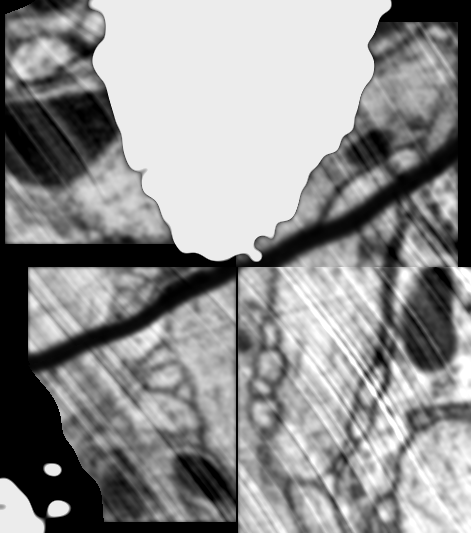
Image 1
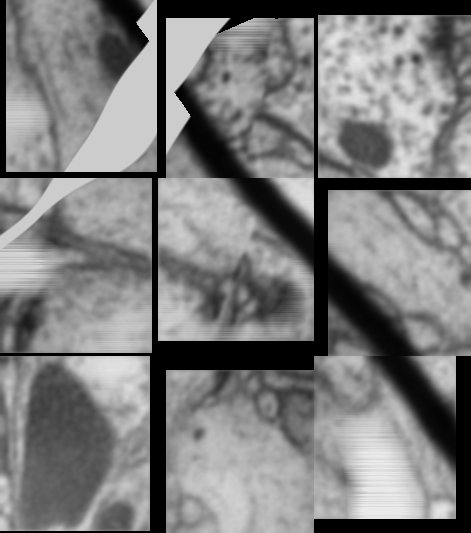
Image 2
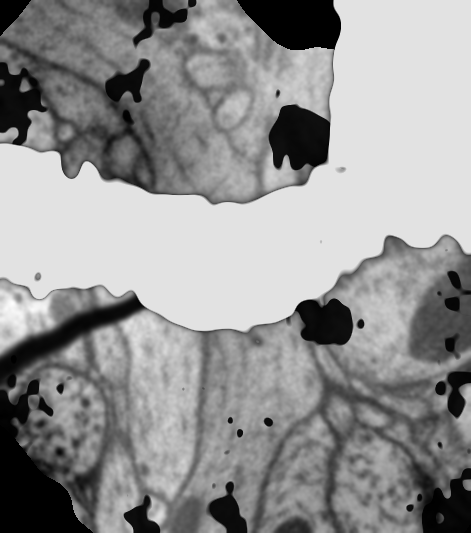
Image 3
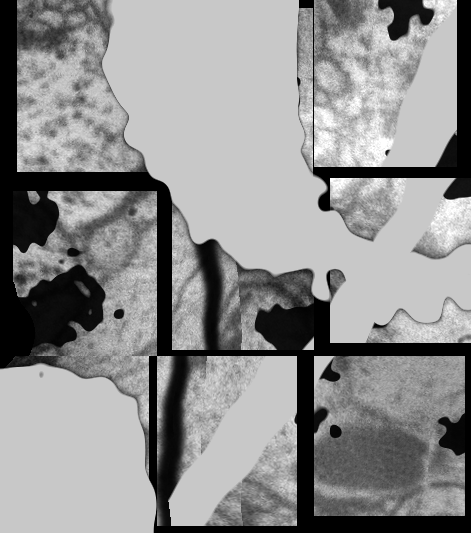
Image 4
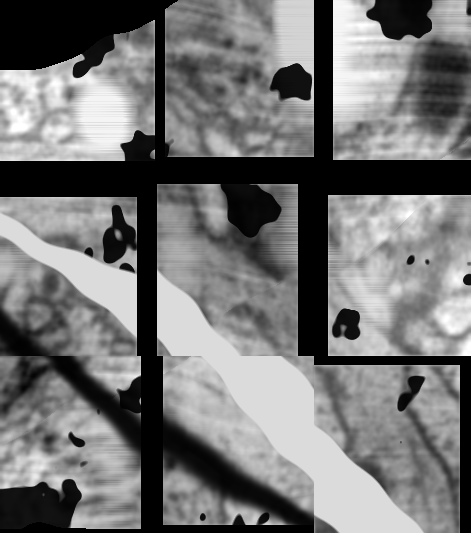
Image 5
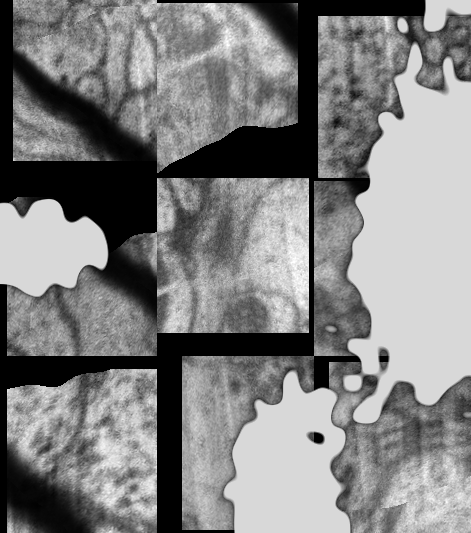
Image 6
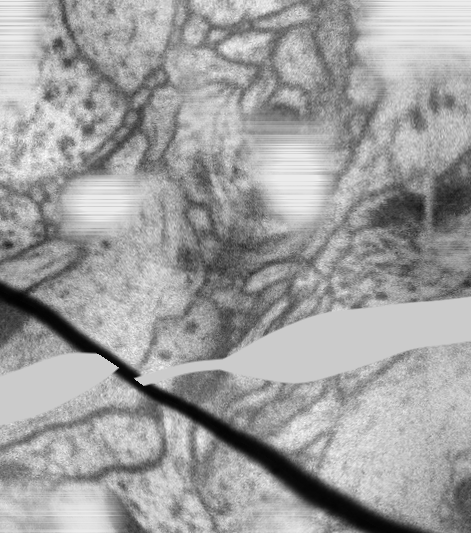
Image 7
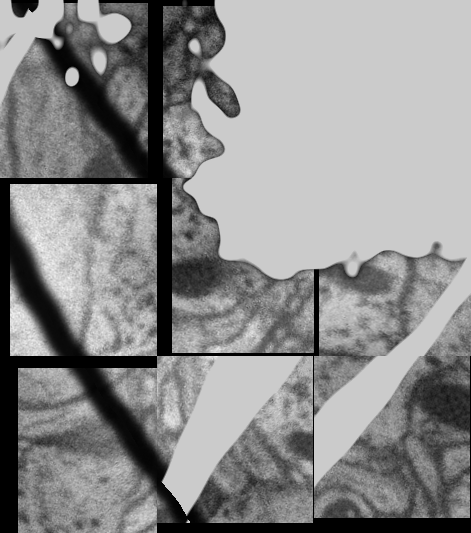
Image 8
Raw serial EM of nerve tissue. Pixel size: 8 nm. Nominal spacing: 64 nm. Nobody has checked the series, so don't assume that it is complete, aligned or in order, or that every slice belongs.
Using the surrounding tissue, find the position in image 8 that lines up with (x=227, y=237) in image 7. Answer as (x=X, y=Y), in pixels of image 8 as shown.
(x=271, y=441)

